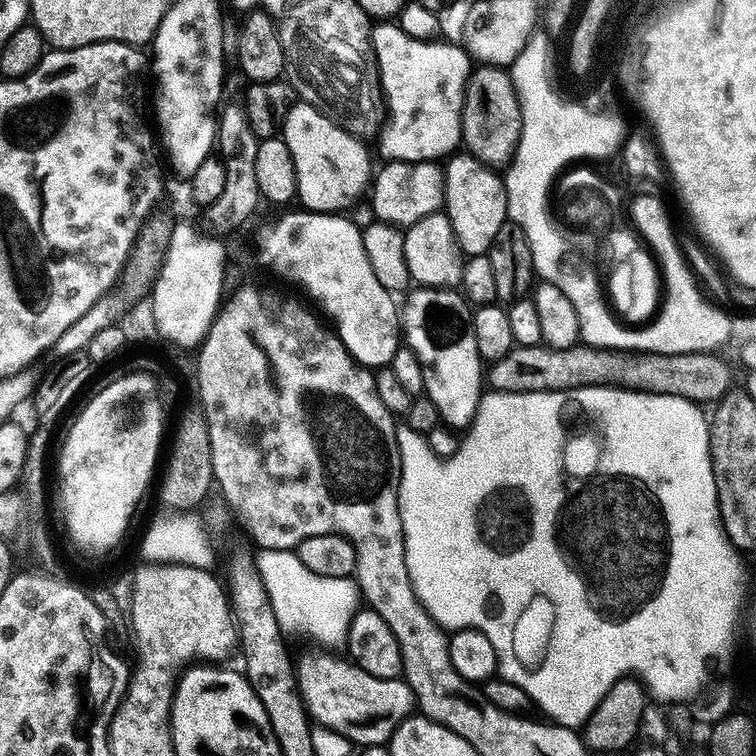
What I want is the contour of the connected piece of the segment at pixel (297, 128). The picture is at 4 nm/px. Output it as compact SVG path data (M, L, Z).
M297 102L292 107L282 125L282 139L290 146L294 170L298 174L296 194L307 211L339 213L363 188L365 191L369 187L374 167L368 161L365 141L333 122L314 105Z

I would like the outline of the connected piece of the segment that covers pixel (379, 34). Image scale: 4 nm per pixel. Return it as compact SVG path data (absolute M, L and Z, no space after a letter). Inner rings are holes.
M380 22L372 28L373 51L380 65L380 84L390 113L388 130L378 136L385 161L436 162L441 159L439 156L447 157L461 147L470 57L463 47L436 43L406 34L396 22Z

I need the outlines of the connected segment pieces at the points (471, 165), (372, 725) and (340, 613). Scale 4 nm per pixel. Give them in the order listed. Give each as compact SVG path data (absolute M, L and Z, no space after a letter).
M456 154L448 162L444 175L444 208L448 221L465 257L483 256L492 247L494 238L498 238L498 230L509 223L508 189L493 169L472 156Z
M320 656L301 666L298 688L311 719L348 737L353 745L387 745L396 727L413 715L412 687L403 678L374 678L374 674L366 674L366 670L348 664L330 656Z
M281 549L276 556L276 588L269 591L275 618L278 619L280 631L285 635L307 634L308 637L328 646L343 645L347 639L348 629L356 613L356 584L351 577L326 578L314 574L291 549Z

